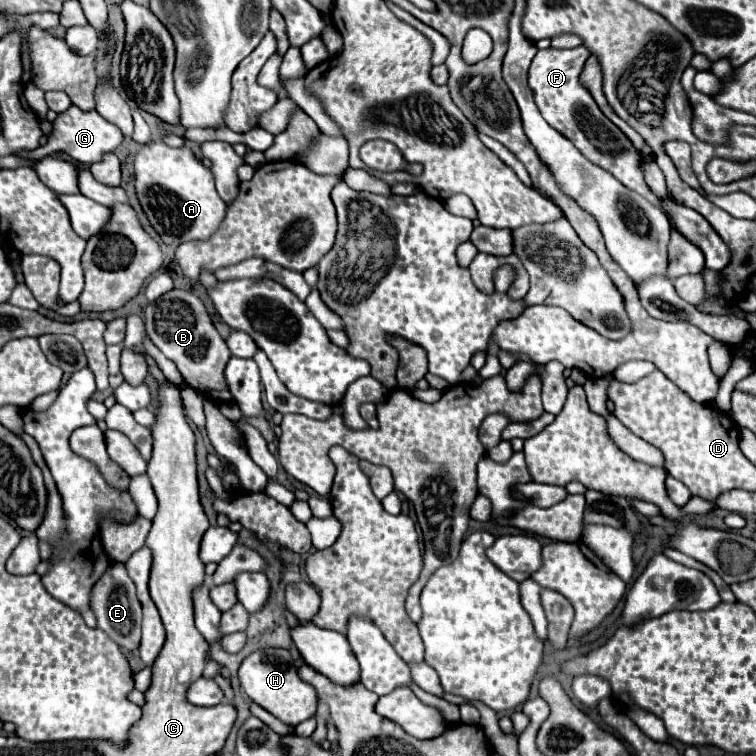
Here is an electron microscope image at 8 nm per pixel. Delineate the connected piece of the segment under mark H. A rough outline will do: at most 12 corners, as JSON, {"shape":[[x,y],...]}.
{"shape":[[285,649],[241,663],[251,701],[295,727],[315,715],[317,693]]}

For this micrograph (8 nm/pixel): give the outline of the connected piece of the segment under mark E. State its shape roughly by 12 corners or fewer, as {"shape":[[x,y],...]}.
{"shape":[[123,563],[95,583],[89,607],[97,627],[133,651],[141,603]]}

